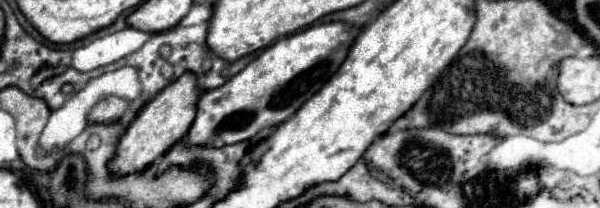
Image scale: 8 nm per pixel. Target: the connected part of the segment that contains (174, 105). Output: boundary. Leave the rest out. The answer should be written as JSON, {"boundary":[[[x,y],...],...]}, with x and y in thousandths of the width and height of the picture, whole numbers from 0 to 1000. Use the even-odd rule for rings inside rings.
{"boundary":[[[305,356],[298,385],[272,423],[215,596],[212,635],[198,663],[192,750],[178,779],[178,817],[188,856],[205,856],[248,808],[265,750],[272,750],[288,692],[295,692],[315,625],[325,567],[325,490],[332,471],[325,365]]]}

